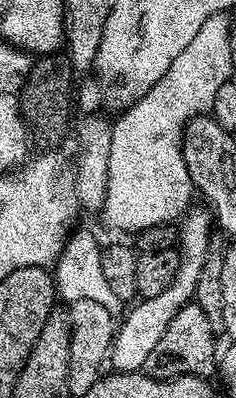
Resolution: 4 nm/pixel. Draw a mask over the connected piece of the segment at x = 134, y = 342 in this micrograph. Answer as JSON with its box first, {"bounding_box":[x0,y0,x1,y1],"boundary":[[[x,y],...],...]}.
{"bounding_box":[108,210,214,372],"boundary":[[[206,210],[194,211],[189,211],[179,225],[177,250],[180,263],[176,270],[176,278],[172,278],[172,286],[168,286],[168,290],[164,290],[164,294],[160,294],[156,298],[139,299],[133,305],[135,308],[127,314],[123,322],[121,319],[120,325],[117,327],[108,357],[109,367],[115,372],[143,371],[148,362],[148,354],[152,354],[156,342],[160,342],[164,330],[168,330],[168,322],[172,322],[172,318],[194,299],[196,282],[200,282],[200,270],[207,260],[210,237],[214,232],[214,220],[211,213]]]}

